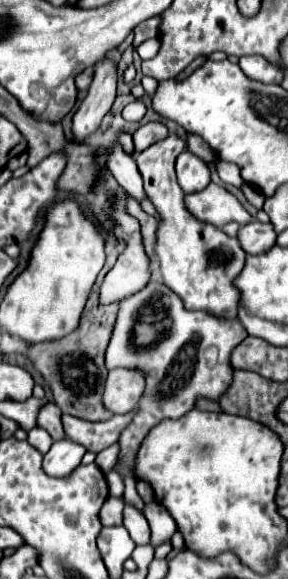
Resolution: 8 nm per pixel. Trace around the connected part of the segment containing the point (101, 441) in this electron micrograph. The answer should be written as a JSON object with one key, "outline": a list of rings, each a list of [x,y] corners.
{"outline":[[[136,411],[124,413],[124,415],[114,415],[112,419],[100,421],[100,423],[76,419],[72,415],[62,415],[62,423],[64,423],[64,431],[68,433],[68,437],[72,441],[84,445],[88,451],[100,453],[102,449],[110,447],[112,443],[116,443],[120,439],[122,429],[128,427],[134,413]]]}

